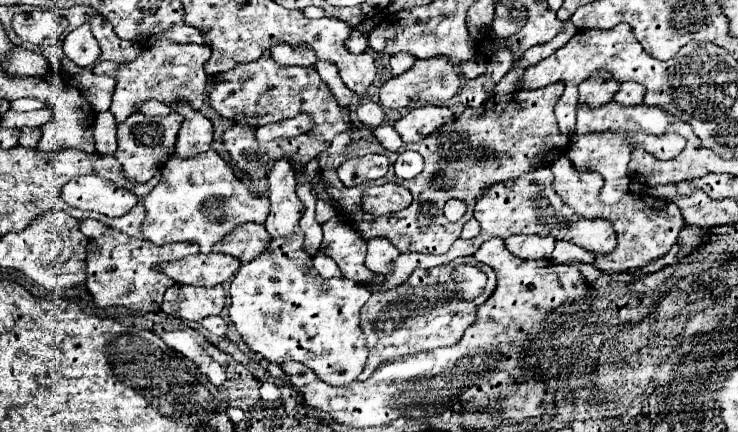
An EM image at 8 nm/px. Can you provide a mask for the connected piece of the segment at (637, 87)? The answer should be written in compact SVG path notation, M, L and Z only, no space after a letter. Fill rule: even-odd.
M622 84L620 90L614 94L614 102L624 106L636 106L642 104L642 96L644 96L642 84Z

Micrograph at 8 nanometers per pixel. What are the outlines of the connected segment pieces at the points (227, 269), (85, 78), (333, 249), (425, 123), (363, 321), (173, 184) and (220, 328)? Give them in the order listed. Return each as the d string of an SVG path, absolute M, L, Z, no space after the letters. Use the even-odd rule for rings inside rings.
M194 254L182 260L174 260L168 264L160 264L160 268L178 284L194 284L194 286L216 286L232 278L240 260L228 254Z
M60 38L52 48L40 46L40 54L46 56L46 60L52 66L52 72L60 74L60 80L66 86L80 90L84 94L84 98L88 98L92 102L94 112L106 112L110 108L112 90L116 86L116 80L112 80L112 76L108 76L108 74L96 76L92 72L92 66L82 68L82 66L74 64L70 58L64 56L62 42L64 42L64 38Z
M332 218L322 224L324 238L320 244L320 252L334 258L344 278L350 278L358 284L366 284L372 280L372 272L364 266L366 242L364 238L348 224L338 218Z
M424 106L410 110L404 118L400 118L394 128L404 138L404 142L418 142L430 132L434 132L444 122L454 120L454 114L446 106Z
M486 268L486 276L486 288L476 300L462 300L452 288L454 280L438 282L440 274L434 274L434 270L416 270L404 284L382 294L372 294L364 304L360 318L360 328L368 344L368 360L358 380L366 380L384 362L394 362L398 358L430 352L442 346L454 346L462 338L464 330L476 320L478 306L486 302L496 288L492 268Z
M216 150L192 158L170 156L162 168L160 182L142 198L142 204L146 208L144 236L152 244L194 242L200 246L200 252L210 252L222 236L242 222L262 224L270 212L270 202L264 196L254 196L234 174L232 164Z
M206 316L202 322L200 322L208 332L216 334L216 336L226 336L226 322L222 316Z

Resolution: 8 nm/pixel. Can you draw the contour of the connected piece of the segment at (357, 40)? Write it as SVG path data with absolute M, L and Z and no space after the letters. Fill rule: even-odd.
M352 32L352 36L348 38L348 50L350 52L364 52L368 48L368 38L360 32Z

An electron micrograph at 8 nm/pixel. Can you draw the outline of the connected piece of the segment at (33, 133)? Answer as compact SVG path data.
M22 128L22 136L20 136L20 146L26 148L36 148L40 142L40 128Z

